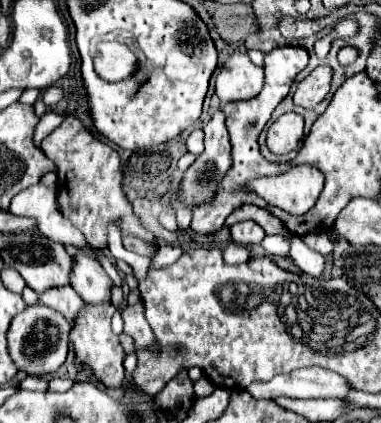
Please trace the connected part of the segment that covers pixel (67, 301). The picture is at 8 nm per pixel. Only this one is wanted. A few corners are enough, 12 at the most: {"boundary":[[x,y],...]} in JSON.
{"boundary":[[71,285],[49,289],[39,301],[73,323],[85,305]]}

